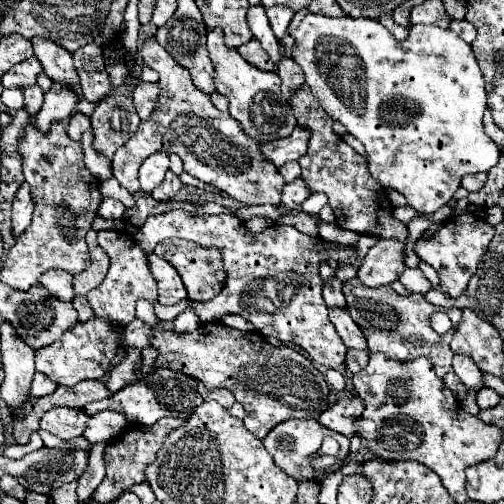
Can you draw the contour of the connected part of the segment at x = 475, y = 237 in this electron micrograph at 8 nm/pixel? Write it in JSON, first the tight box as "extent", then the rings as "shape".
{"extent":[415,214,495,298],"shape":[[[459,214],[449,218],[441,230],[437,234],[433,234],[429,240],[419,238],[415,252],[421,260],[425,260],[429,266],[433,266],[441,278],[441,288],[445,294],[449,294],[451,298],[457,298],[465,292],[467,282],[471,280],[471,276],[477,272],[477,264],[481,260],[481,256],[487,252],[489,242],[495,234],[495,228],[485,222],[481,216],[475,214]]]}

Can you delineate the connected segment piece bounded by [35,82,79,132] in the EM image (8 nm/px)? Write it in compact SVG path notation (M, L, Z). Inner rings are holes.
M53 82L53 88L45 92L45 102L39 114L35 116L35 124L41 132L49 132L51 122L59 122L75 114L79 96L73 92L73 88L65 88L65 84Z

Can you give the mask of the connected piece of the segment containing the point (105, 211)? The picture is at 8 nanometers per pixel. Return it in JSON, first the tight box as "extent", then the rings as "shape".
{"extent":[97,198,125,218],"shape":[[[103,198],[101,208],[99,208],[97,214],[103,216],[103,218],[123,218],[123,212],[125,212],[125,206],[119,200]]]}

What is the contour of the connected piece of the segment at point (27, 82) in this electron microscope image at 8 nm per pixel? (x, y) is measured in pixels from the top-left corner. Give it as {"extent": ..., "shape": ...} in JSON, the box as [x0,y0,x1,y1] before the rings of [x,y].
{"extent":[1,56,41,88],"shape":[[[31,56],[29,60],[13,66],[1,80],[1,84],[5,88],[27,88],[27,86],[33,86],[35,84],[35,78],[37,74],[41,72],[41,64],[35,56]]]}

